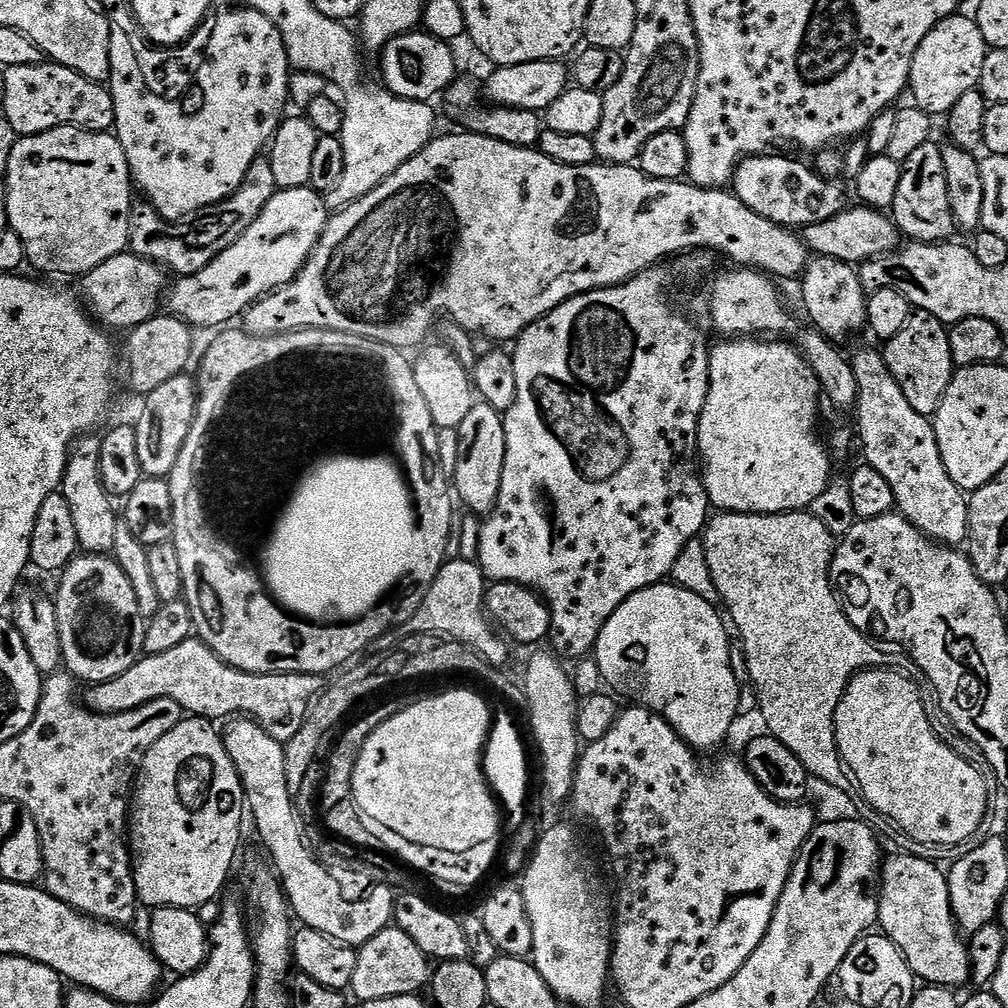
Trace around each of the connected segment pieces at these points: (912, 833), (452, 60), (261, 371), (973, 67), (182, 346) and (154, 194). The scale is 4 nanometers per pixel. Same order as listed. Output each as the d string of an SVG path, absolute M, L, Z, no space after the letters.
M888 666L879 668L865 668L857 676L849 680L842 698L838 702L838 710L834 710L834 734L836 735L836 749L840 751L840 759L844 762L844 767L850 773L855 787L860 788L864 795L864 800L880 816L885 816L888 820L893 820L906 835L912 840L917 840L920 844L933 844L936 848L952 848L955 844L967 845L972 835L986 823L988 815L988 781L985 774L979 772L968 760L963 760L946 741L940 740L938 733L932 729L932 724L928 721L928 712L924 709L924 700L920 697L920 692L916 689L916 684L908 676L903 676L900 672L891 672Z
M413 30L395 36L378 53L380 76L385 88L398 98L407 100L435 101L435 96L447 93L458 78L456 56L452 53L453 45L447 40L431 36L426 30Z
M224 330L224 331L221 331L221 332L220 332L220 333L219 333L219 335L217 335L217 336L220 336L220 335L221 335L221 336L220 336L220 337L218 337L218 338L217 338L217 340L216 340L216 341L214 341L214 342L213 342L213 344L212 344L212 345L210 345L210 346L209 346L209 348L208 348L208 349L206 349L206 350L205 350L205 352L204 352L204 361L202 361L202 362L201 362L201 364L200 364L200 376L199 376L199 375L198 375L198 399L197 399L197 401L196 401L196 417L195 417L195 418L194 418L194 422L193 422L193 423L192 423L192 425L191 425L191 426L190 426L190 434L186 434L186 442L185 442L185 443L184 443L184 445L183 445L183 446L182 446L182 454L181 454L181 455L180 455L180 457L179 457L179 458L178 458L178 462L177 462L177 463L176 463L176 465L175 465L175 466L174 466L174 470L173 470L173 471L172 471L172 475L171 475L171 476L169 476L169 477L167 477L167 481L168 481L168 485L169 485L169 486L170 486L170 498L171 498L171 499L172 499L172 539L171 539L171 541L172 541L172 544L173 544L173 546L175 546L175 548L176 548L176 549L177 549L177 550L178 550L178 562L179 562L179 564L181 564L181 565L182 565L182 582L183 582L183 583L184 583L184 594L183 594L183 597L182 597L182 600L183 600L183 601L184 601L184 602L185 602L185 603L187 603L187 604L188 604L188 608L189 608L189 612L190 612L190 618L191 618L191 619L192 619L192 627L193 627L193 629L194 629L194 632L195 632L195 635L196 635L196 636L197 636L197 637L198 637L198 639L199 639L199 640L201 640L201 641L202 641L202 642L203 642L203 643L204 643L204 644L205 644L205 645L206 645L206 646L210 646L210 650L214 650L214 654L218 654L218 658L222 658L222 662L226 662L226 663L227 663L227 664L229 664L229 666L230 666L230 667L231 667L231 668L237 668L237 669L238 669L238 670L242 670L242 671L243 671L243 672L249 672L249 673L250 673L250 674L274 674L274 673L275 673L275 672L311 672L311 673L313 673L313 674L329 674L329 673L328 673L328 672L332 672L332 671L333 671L333 672L332 672L332 673L335 673L335 672L336 672L336 671L337 671L337 670L340 670L340 669L343 669L343 668L344 668L344 667L345 667L345 665L347 665L347 664L348 664L348 663L349 663L349 662L352 662L352 661L355 661L355 660L356 660L356 659L357 659L357 657L359 657L359 656L360 656L360 655L361 655L361 653L360 653L360 654L359 654L359 652L360 652L360 651L362 651L362 650L363 650L363 648L364 648L364 647L366 647L366 646L367 646L367 644L373 644L373 645L375 645L375 644L376 644L376 643L377 643L377 641L379 641L379 639L380 639L380 637L382 637L382 636L387 636L387 635L389 635L389 633L391 633L391 632L392 632L392 631L393 631L393 630L392 630L392 629L391 629L391 628L396 628L396 627L398 627L398 626L399 626L399 624L404 624L404 625L407 625L407 624L408 624L408 623L409 623L409 622L410 622L410 621L411 621L411 620L412 620L412 619L413 619L413 618L414 618L414 614L415 614L415 613L416 613L416 611L417 611L417 610L418 610L418 606L422 606L422 602L423 602L423 601L424 601L424 599L425 599L425 598L426 598L426 594L430 594L430 586L434 586L434 578L438 578L438 574L439 574L439 573L440 573L440 568L441 568L441 566L442 566L442 565L444 565L444 564L445 564L445 562L446 562L446 557L447 557L447 556L448 556L448 555L449 555L449 553L448 553L448 554L447 554L447 552L448 552L448 539L450 539L450 538L451 538L451 536L452 536L452 500L453 500L453 504L454 504L454 492L453 492L453 489L452 489L452 488L451 488L451 487L450 487L450 480L449 480L449 477L447 477L447 476L445 476L445 474L444 474L444 471L443 471L443 470L442 470L442 466L441 466L441 465L440 465L440 455L439 455L439 454L438 454L438 438L439 438L439 437L440 437L440 433L439 433L439 431L438 431L438 429L437 429L437 427L436 427L436 423L435 423L435 422L434 422L434 418L430 418L430 406L426 406L426 398L422 398L422 390L418 390L418 382L417 382L417 381L416 381L416 374L415 374L415 371L414 371L414 368L413 368L413 365L412 365L412 364L411 364L411 363L410 363L410 360L407 360L407 358L406 358L406 357L404 357L404 356L407 356L407 355L405 355L405 353L404 353L404 352L403 352L403 351L401 351L401 349L399 349L399 348L391 348L391 346L389 346L389 345L388 345L388 344L379 344L379 342L378 342L378 341L377 341L377 340L368 340L368 339L366 339L366 338L365 338L365 337L364 337L364 336L355 336L355 335L354 335L354 334L346 334L346 333L345 333L345 332L321 332L321 331L319 331L319 330L305 330L305 331L303 331L303 332L282 332L282 333L280 333L280 335L278 335L278 336L254 336L254 335L252 335L252 333L251 333L251 332L249 332L249 331L247 331L247 330L239 330L239 331L240 331L240 332L228 332L228 331L232 331L232 330Z
M957 14L938 22L938 26L934 26L934 30L922 38L922 46L918 46L914 62L910 62L908 88L910 96L912 92L911 103L927 116L943 117L952 109L954 102L962 98L962 94L970 94L979 89L982 62L986 62L988 51L990 49L986 38L982 38L982 30L978 30L971 15Z
M157 314L127 333L128 341L122 344L122 368L128 371L128 384L140 398L148 396L162 382L181 375L192 360L193 329L185 320L171 314Z
M247 6L220 10L216 14L216 24L208 24L208 28L202 28L204 32L196 29L179 49L180 56L171 56L173 53L168 50L152 50L148 56L141 46L121 46L120 50L114 50L114 62L110 62L111 78L119 80L141 80L151 76L156 80L196 80L196 84L184 92L184 100L172 104L168 116L156 108L160 100L136 100L136 108L132 108L132 100L124 100L124 96L114 100L114 135L126 154L133 185L153 210L169 222L195 217L212 204L234 195L238 186L242 186L250 166L269 147L280 121L286 116L284 107L288 104L290 65L278 26L274 26L266 14Z

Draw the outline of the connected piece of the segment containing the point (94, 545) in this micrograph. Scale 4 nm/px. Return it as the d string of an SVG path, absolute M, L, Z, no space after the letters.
M85 434L72 446L68 453L68 465L64 471L62 491L66 502L70 502L70 515L74 518L74 530L78 530L78 542L88 554L108 554L114 546L114 537L122 522L115 508L113 497L102 486L100 473L100 441L96 434Z

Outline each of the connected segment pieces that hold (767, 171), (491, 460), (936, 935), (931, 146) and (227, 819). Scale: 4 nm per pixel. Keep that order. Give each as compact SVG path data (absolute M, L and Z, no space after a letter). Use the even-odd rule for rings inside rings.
M776 154L746 157L732 176L731 191L739 200L746 202L754 214L762 214L762 218L770 218L770 222L781 224L783 228L803 230L806 226L826 222L826 218L834 218L844 211L846 201L839 183L824 179L819 172L809 165L808 169L800 160L772 155Z
M473 403L470 414L462 418L458 429L458 462L454 477L454 492L472 512L487 517L498 502L502 486L502 466L506 462L506 430L504 416L494 406Z
M892 856L883 861L882 871L878 876L878 895L880 898L880 918L878 928L881 933L896 943L898 950L906 958L910 970L917 981L928 986L959 989L959 984L968 984L969 949L956 927L956 918L952 915L950 890L945 869L935 868L928 860L920 856Z
M936 142L923 144L902 162L902 182L898 182L898 195L890 215L901 237L912 242L942 244L951 241L958 232L950 210L950 194L946 194L946 166L942 166L940 149Z
M185 718L180 721L170 734L162 734L154 746L146 754L142 771L137 775L134 795L130 800L130 855L132 858L132 877L136 883L136 899L141 905L153 908L191 908L202 907L206 902L217 899L232 872L232 863L236 860L236 851L240 848L240 827L246 824L246 805L244 803L244 787L238 778L238 770L234 770L234 762L230 762L230 754L226 754L224 737L213 721L203 718Z

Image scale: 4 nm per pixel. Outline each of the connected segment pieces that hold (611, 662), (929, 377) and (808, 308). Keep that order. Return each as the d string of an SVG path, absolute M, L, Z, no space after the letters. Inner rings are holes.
M651 584L614 610L594 649L595 662L613 693L621 692L639 707L658 713L701 753L727 738L740 708L740 684L732 673L728 649L729 629L725 617L716 611L717 605L678 584Z
M916 310L906 322L906 326L897 336L883 345L882 353L890 373L918 414L935 417L938 406L950 386L954 365L950 354L948 328L938 318Z
M813 255L804 267L804 275L799 277L800 296L804 299L804 312L812 319L811 327L830 341L848 340L855 332L864 332L868 322L868 296L860 281L859 271L853 265L838 258Z

